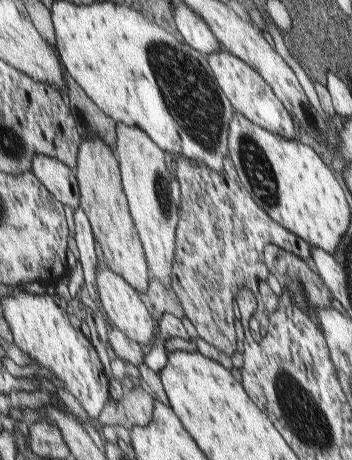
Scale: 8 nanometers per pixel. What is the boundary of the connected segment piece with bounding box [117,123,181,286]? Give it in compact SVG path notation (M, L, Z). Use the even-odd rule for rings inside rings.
M125 123L117 124L118 132L118 160L122 164L125 177L125 188L129 194L130 206L133 209L134 220L137 221L138 230L142 236L146 252L149 254L150 270L156 280L164 285L172 285L176 260L176 220L170 220L162 208L158 196L158 180L160 182L172 181L179 188L180 180L171 179L172 173L168 172L164 150L142 128L132 127ZM150 156L150 166L146 160Z

